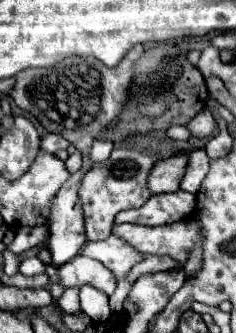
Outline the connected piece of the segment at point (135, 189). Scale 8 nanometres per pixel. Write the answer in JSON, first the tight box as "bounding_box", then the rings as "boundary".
{"bounding_box":[79,148,159,240],"boundary":[[[113,148],[111,156],[105,162],[93,162],[93,168],[85,174],[79,190],[87,240],[107,240],[111,236],[117,212],[141,208],[153,196],[147,188],[147,176],[157,160],[159,158],[155,156],[155,152],[143,152],[139,148]]]}

